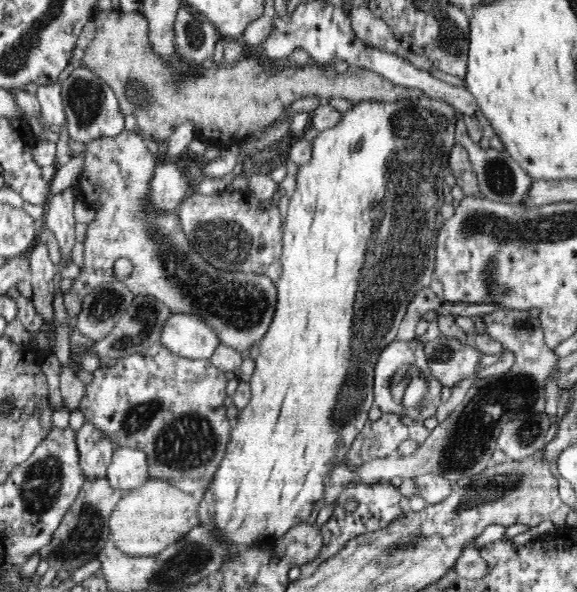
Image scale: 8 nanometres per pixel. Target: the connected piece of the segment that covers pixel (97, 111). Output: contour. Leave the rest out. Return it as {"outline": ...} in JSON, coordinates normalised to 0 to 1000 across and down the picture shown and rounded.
{"outline":[[[139,111],[128,117],[107,139],[107,174],[120,233],[144,240],[147,245],[165,235],[203,230],[217,216],[217,194],[206,181],[199,154],[173,128]]]}

